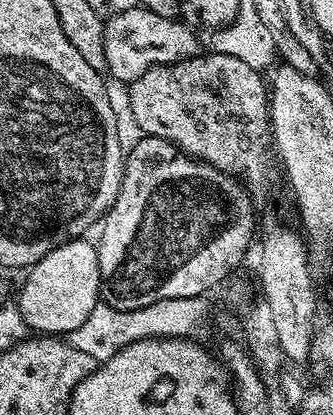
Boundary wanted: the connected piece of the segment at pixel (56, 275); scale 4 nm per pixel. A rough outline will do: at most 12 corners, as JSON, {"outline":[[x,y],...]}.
{"outline":[[96,245],[56,246],[28,269],[26,327],[68,336],[101,300]]}

